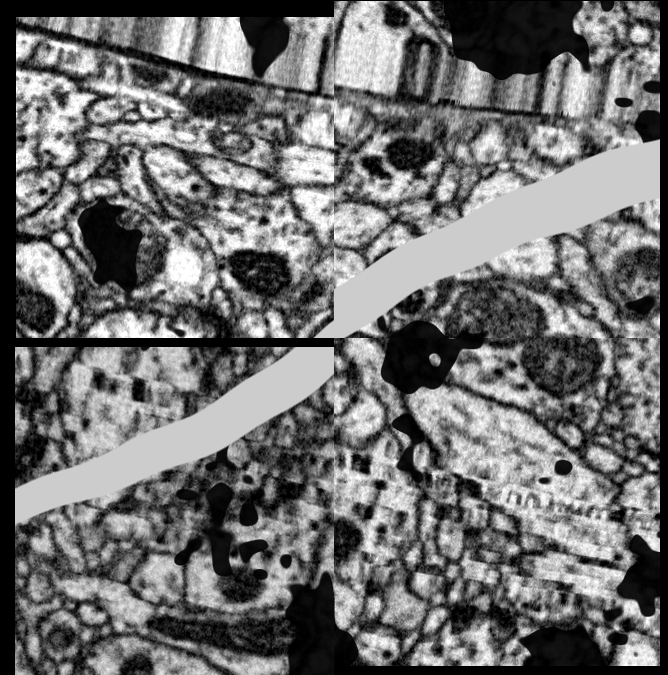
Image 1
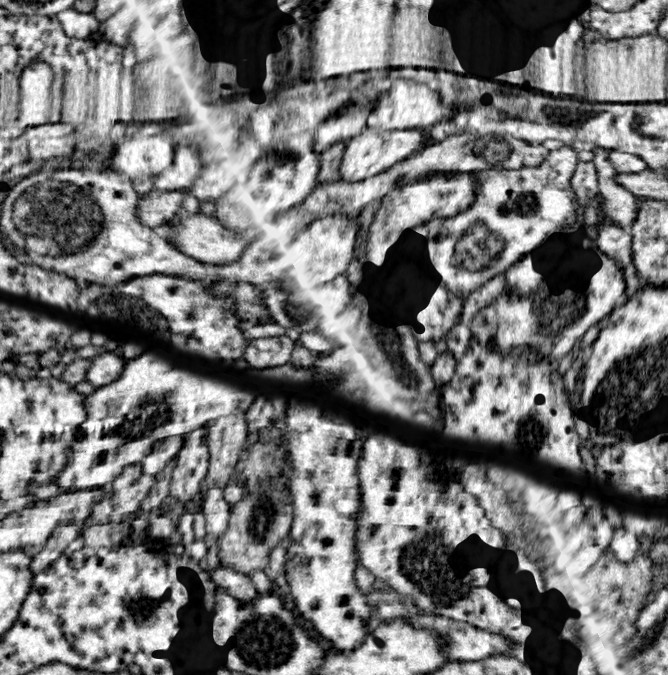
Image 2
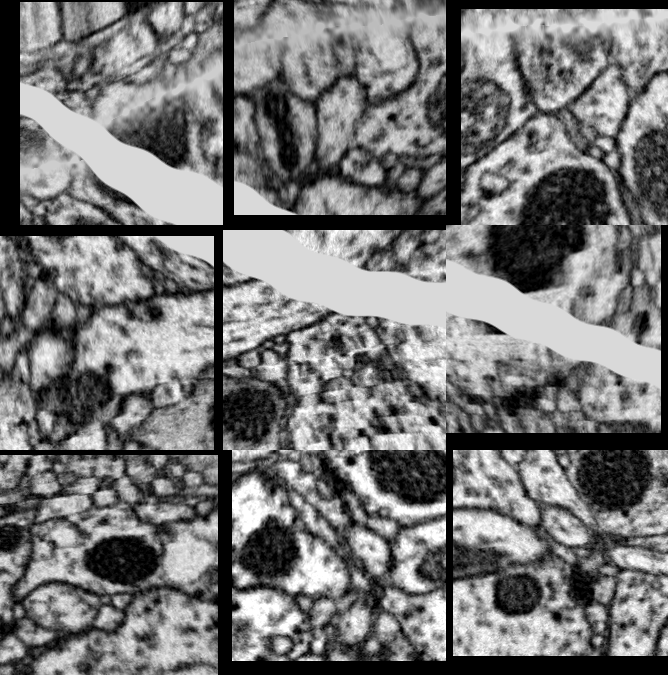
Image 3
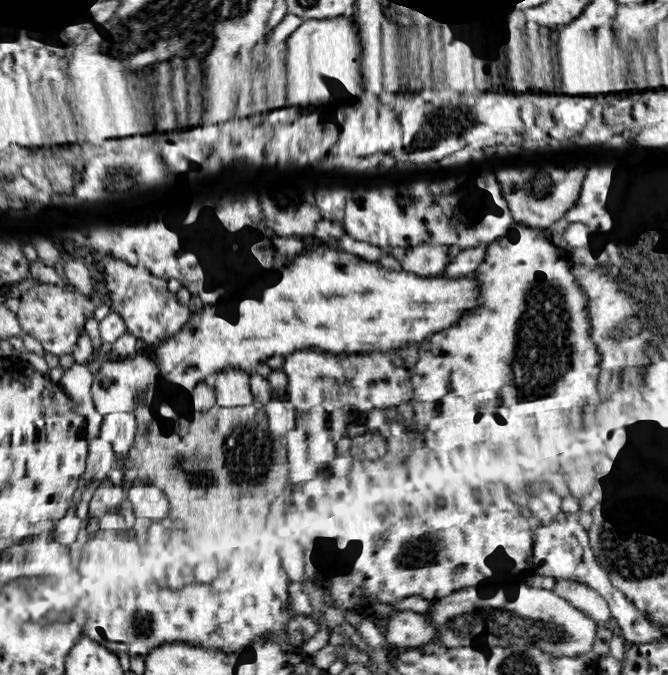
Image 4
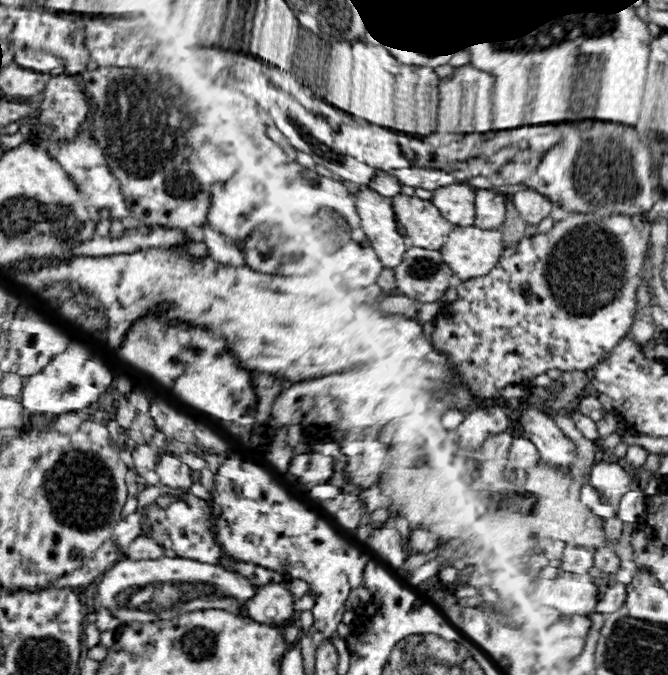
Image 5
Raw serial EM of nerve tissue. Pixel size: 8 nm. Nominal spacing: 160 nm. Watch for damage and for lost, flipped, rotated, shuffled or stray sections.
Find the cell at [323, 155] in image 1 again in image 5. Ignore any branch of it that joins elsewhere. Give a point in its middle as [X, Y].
[455, 202]

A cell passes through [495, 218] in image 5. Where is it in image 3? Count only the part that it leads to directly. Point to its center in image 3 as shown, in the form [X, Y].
[244, 13]

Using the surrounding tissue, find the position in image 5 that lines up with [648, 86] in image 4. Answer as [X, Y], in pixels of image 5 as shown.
[69, 7]

